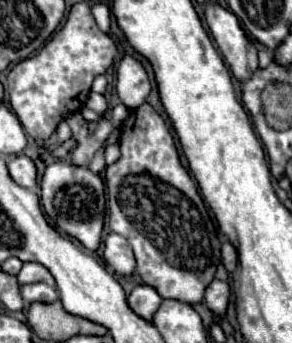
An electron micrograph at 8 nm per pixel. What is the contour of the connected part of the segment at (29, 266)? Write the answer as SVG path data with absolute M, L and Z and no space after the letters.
M24 263L22 269L20 269L20 273L16 275L16 279L18 279L20 285L40 283L40 281L48 283L48 285L54 285L54 279L52 279L50 271L44 265L40 265L40 263Z

